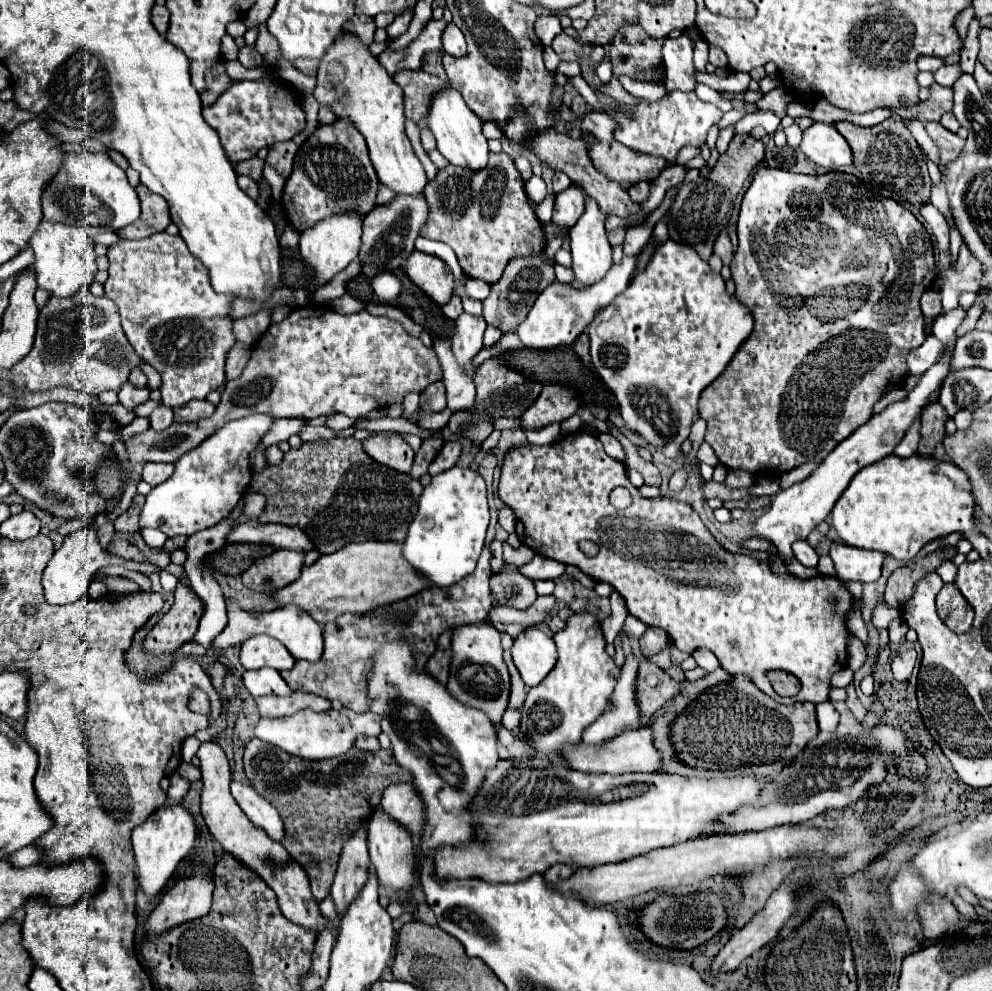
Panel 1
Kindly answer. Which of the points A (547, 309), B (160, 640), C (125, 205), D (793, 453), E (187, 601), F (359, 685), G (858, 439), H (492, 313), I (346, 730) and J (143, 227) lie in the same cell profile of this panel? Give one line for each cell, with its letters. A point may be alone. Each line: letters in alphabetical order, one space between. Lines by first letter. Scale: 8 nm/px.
A
B E
C
D
F
G
H
I
J

